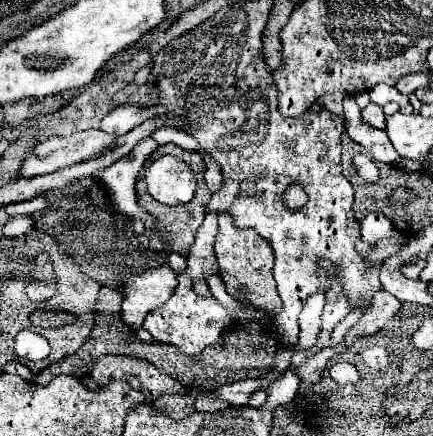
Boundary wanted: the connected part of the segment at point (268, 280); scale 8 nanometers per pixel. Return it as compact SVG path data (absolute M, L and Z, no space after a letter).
M221 212L215 254L221 264L221 274L229 274L229 276L221 276L221 278L231 296L249 298L257 308L265 310L269 317L273 317L283 309L283 303L273 277L273 250L253 228L237 228L235 222L231 220L231 214Z

